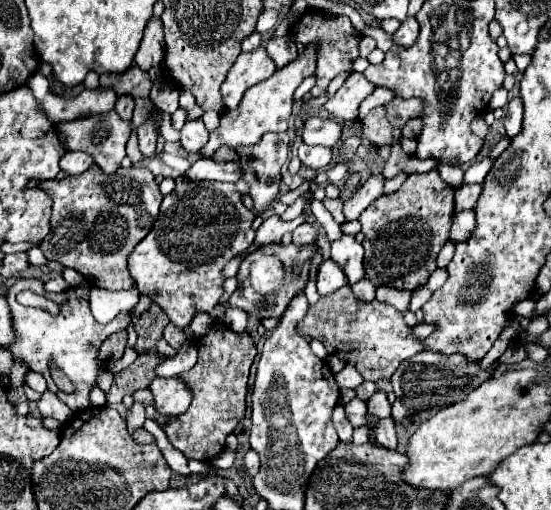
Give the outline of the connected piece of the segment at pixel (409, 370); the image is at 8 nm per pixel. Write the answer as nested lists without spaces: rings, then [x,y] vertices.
[[[522,344],[510,346],[488,368],[480,368],[480,362],[470,362],[464,354],[420,352],[420,354],[408,358],[406,362],[402,362],[392,376],[392,388],[396,394],[396,402],[392,404],[392,418],[394,418],[394,422],[400,422],[406,416],[414,416],[428,408],[452,406],[454,402],[460,402],[462,398],[466,398],[466,394],[470,394],[470,390],[476,390],[482,382],[486,382],[500,364],[516,364],[526,358],[528,358],[528,352]]]

